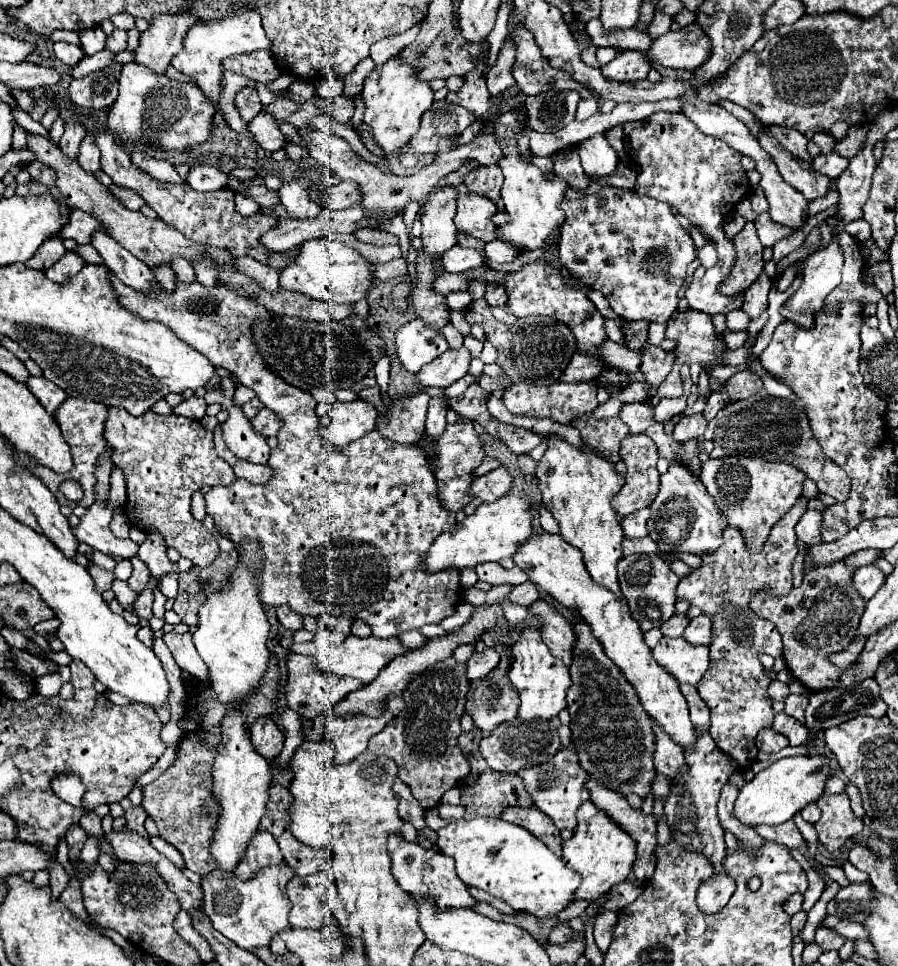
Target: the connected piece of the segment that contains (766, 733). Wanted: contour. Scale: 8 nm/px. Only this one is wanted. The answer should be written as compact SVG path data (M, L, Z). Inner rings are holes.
M762 729L756 737L756 747L758 747L758 751L764 751L764 753L778 753L786 745L788 745L788 739L784 735L776 733L774 729Z

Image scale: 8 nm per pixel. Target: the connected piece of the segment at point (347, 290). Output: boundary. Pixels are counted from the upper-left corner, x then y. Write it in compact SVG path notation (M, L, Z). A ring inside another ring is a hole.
M334 237L312 239L300 247L300 253L294 263L280 271L280 287L302 293L318 301L334 303L356 303L366 297L372 285L372 267L370 263L354 249L342 245Z

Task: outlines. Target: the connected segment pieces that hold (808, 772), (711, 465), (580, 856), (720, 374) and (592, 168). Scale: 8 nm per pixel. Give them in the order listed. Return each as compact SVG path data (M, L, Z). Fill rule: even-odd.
M800 755L800 757L784 757L764 771L756 773L752 781L748 781L734 801L734 817L740 819L746 827L756 825L780 825L796 815L796 811L804 809L808 803L818 801L824 789L824 781L830 775L828 759L824 755Z
M724 457L724 459L708 459L706 463L702 463L700 479L706 485L708 493L712 497L716 497L716 505L720 505L720 511L722 511L726 523L740 529L740 533L746 541L748 553L758 553L758 551L762 551L774 523L778 523L782 519L782 515L786 515L792 509L792 505L800 499L802 481L806 479L806 475L802 471L798 471L796 467L792 467L788 463L782 463L782 461L780 463L770 463L770 461L764 461L764 459Z
M584 803L578 809L578 827L574 835L562 843L562 861L574 869L582 877L582 885L574 891L574 899L594 901L600 895L608 893L612 885L626 881L628 873L632 871L632 863L636 859L636 843L630 835L624 835L608 815L596 811L592 803Z
M747 363L740 365L740 366L716 366L711 369L711 376L726 381L728 380L732 375L738 373L738 371L744 371L744 369L748 369Z
M598 133L586 141L582 141L578 155L582 159L582 167L588 177L604 179L612 175L618 167L618 155L612 145L604 139L604 133Z

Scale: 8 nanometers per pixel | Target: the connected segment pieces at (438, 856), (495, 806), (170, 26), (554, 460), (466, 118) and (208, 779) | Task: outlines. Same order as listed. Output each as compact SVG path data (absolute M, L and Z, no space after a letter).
M388 833L388 853L392 857L392 875L404 891L412 893L414 899L428 895L434 897L440 907L472 907L476 903L462 879L456 875L454 859L442 855L438 849L424 849L418 843L406 841L398 833Z
M472 729L468 733L462 733L458 737L458 747L462 751L462 755L468 759L470 763L470 773L460 781L460 793L462 793L462 803L466 807L466 819L472 819L472 815L488 815L488 817L500 817L502 809L508 805L520 805L520 807L530 807L532 799L524 789L522 779L516 773L500 773L490 769L484 763L484 757L480 755L480 739L482 739L482 731L480 729Z
M156 15L148 31L140 35L134 61L154 73L164 73L170 59L182 49L182 41L196 21L194 15Z
M552 437L548 451L538 463L536 469L538 487L542 491L542 503L552 511L554 519L560 525L560 535L570 545L578 547L584 555L586 571L592 581L610 589L614 595L620 595L616 565L622 559L622 527L616 521L616 511L612 509L612 497L624 485L624 477L614 471L614 465L600 455L592 453L590 447L582 451L568 445L560 437Z
M434 101L432 107L422 115L422 127L418 131L418 139L412 141L416 153L428 153L428 141L426 139L442 139L442 137L454 137L460 135L468 125L476 121L476 115L472 115L462 105L452 105L442 101Z
M182 739L180 741L180 755L174 761L172 767L168 767L156 781L148 783L142 793L142 809L146 811L148 817L152 817L158 825L160 837L164 841L168 841L170 845L174 845L184 861L186 867L198 875L208 875L210 871L214 871L216 867L212 867L212 857L208 855L208 847L212 843L212 827L216 825L216 803L212 803L212 763L214 763L214 753L210 753L208 749L198 749L190 739Z

